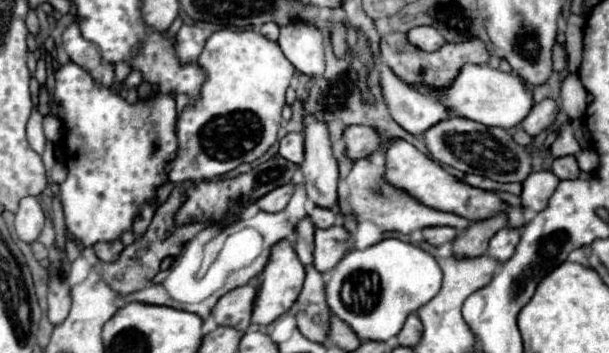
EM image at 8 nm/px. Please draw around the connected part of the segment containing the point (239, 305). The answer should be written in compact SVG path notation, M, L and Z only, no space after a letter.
M251 283L225 293L213 309L215 321L219 325L229 325L239 331L245 331L251 325L255 297L257 297L257 287Z

